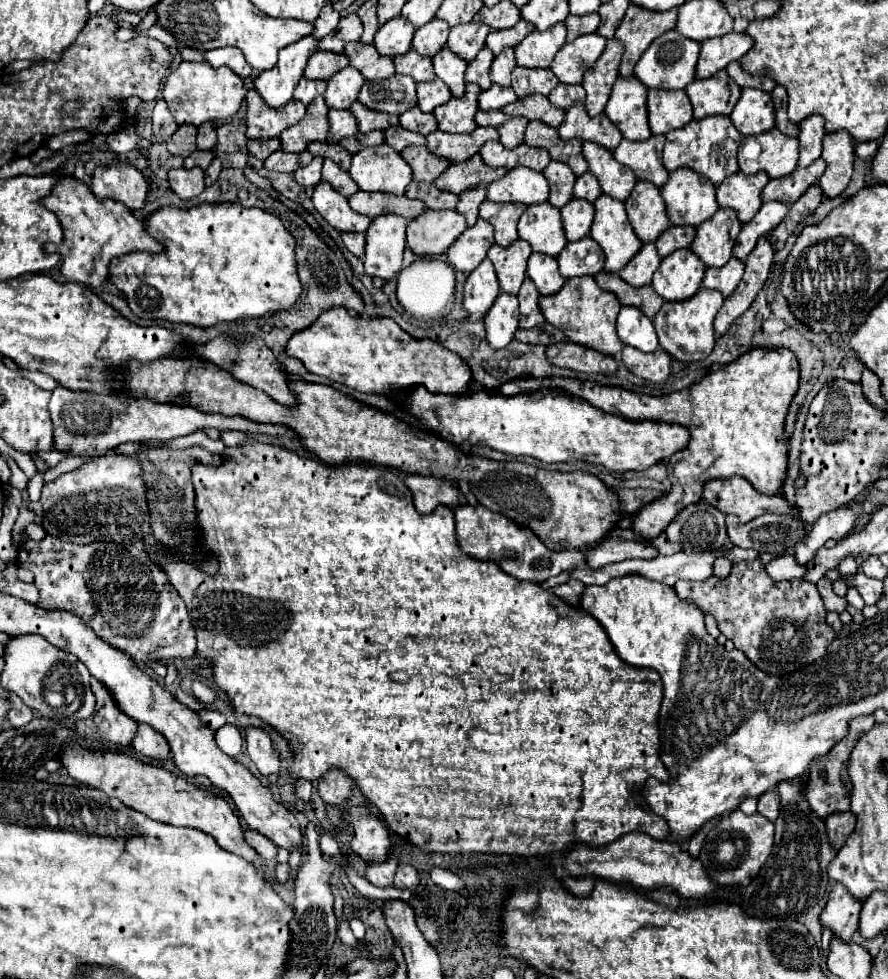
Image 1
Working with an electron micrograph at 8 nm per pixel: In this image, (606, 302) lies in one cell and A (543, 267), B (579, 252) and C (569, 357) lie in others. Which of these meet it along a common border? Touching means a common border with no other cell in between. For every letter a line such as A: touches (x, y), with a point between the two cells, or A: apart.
A: touches (555, 292)
B: touches (581, 276)
C: touches (591, 348)

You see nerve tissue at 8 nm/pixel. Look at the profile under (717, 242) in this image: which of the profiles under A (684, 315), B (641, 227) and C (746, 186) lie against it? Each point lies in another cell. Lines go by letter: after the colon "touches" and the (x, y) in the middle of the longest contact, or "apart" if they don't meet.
A: apart
B: apart
C: touches (734, 212)

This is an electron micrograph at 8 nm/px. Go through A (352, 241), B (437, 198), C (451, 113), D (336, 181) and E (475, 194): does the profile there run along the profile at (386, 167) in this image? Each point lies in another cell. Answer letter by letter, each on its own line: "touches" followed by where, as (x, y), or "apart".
A: apart
B: touches (406, 187)
C: apart
D: touches (353, 179)
E: apart

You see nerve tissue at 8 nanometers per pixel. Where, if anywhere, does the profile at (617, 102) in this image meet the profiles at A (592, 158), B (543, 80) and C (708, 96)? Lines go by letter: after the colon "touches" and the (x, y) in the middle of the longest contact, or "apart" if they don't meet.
A: apart
B: apart
C: apart

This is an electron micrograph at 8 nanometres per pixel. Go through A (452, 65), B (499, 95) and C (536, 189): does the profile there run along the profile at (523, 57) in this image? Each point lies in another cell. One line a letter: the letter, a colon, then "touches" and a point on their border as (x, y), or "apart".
A: apart
B: apart
C: apart

